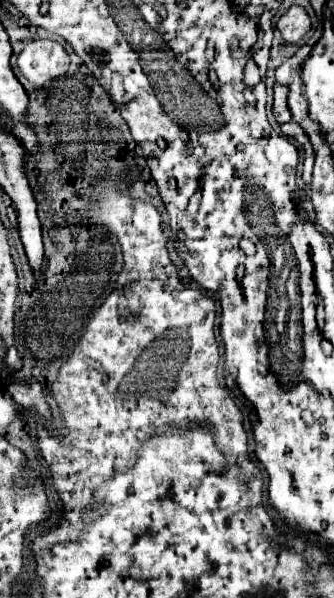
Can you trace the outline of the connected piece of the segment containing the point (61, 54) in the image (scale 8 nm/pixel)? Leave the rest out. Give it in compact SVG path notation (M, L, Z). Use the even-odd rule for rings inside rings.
M37 39L27 43L27 47L19 53L17 67L31 83L43 85L45 81L67 73L69 55L57 41Z

